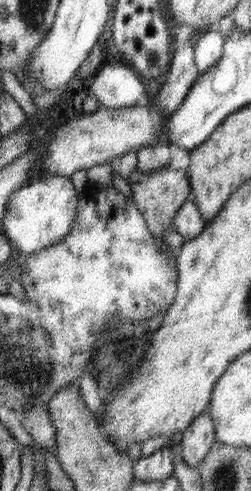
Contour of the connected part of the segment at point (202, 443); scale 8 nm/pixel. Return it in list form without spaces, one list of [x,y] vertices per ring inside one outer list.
[[[207,408],[183,433],[181,445],[188,465],[197,469],[215,443],[215,424],[213,424],[211,410]]]

